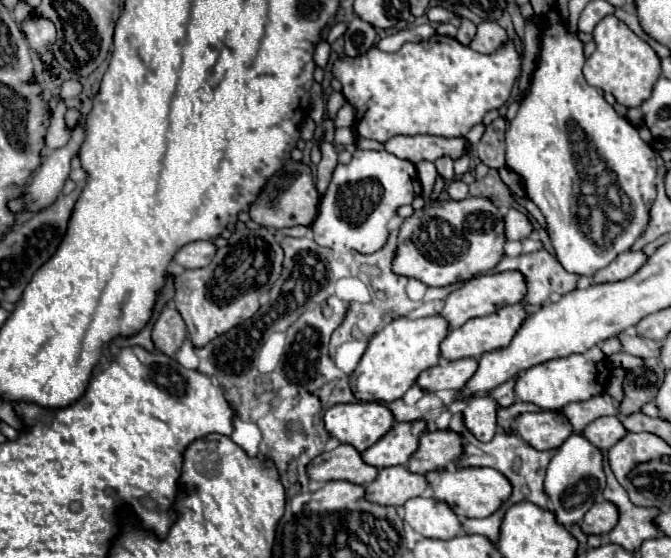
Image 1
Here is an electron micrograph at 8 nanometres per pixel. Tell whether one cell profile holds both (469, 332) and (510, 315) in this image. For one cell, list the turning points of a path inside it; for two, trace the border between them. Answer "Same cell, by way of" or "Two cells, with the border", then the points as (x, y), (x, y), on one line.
Same cell, by way of (494, 319)

